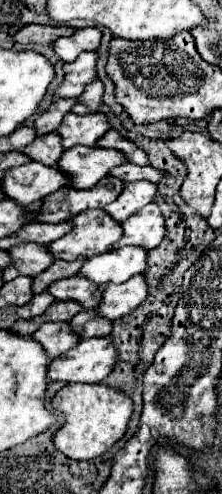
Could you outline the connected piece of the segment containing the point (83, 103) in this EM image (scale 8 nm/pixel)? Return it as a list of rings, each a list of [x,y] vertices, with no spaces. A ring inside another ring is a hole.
[[[100,79],[90,83],[82,97],[78,97],[78,103],[72,107],[74,113],[96,113],[102,107],[102,95],[104,95],[104,85]]]

